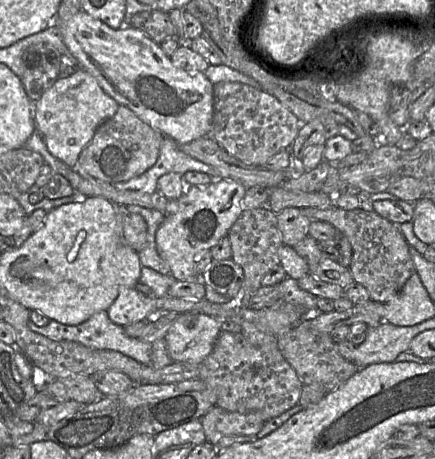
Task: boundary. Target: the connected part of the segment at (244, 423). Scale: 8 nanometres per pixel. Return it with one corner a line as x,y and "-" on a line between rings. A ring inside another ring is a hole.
214,405
200,418
206,441
214,443
223,435
256,435
266,424
261,414
229,412

